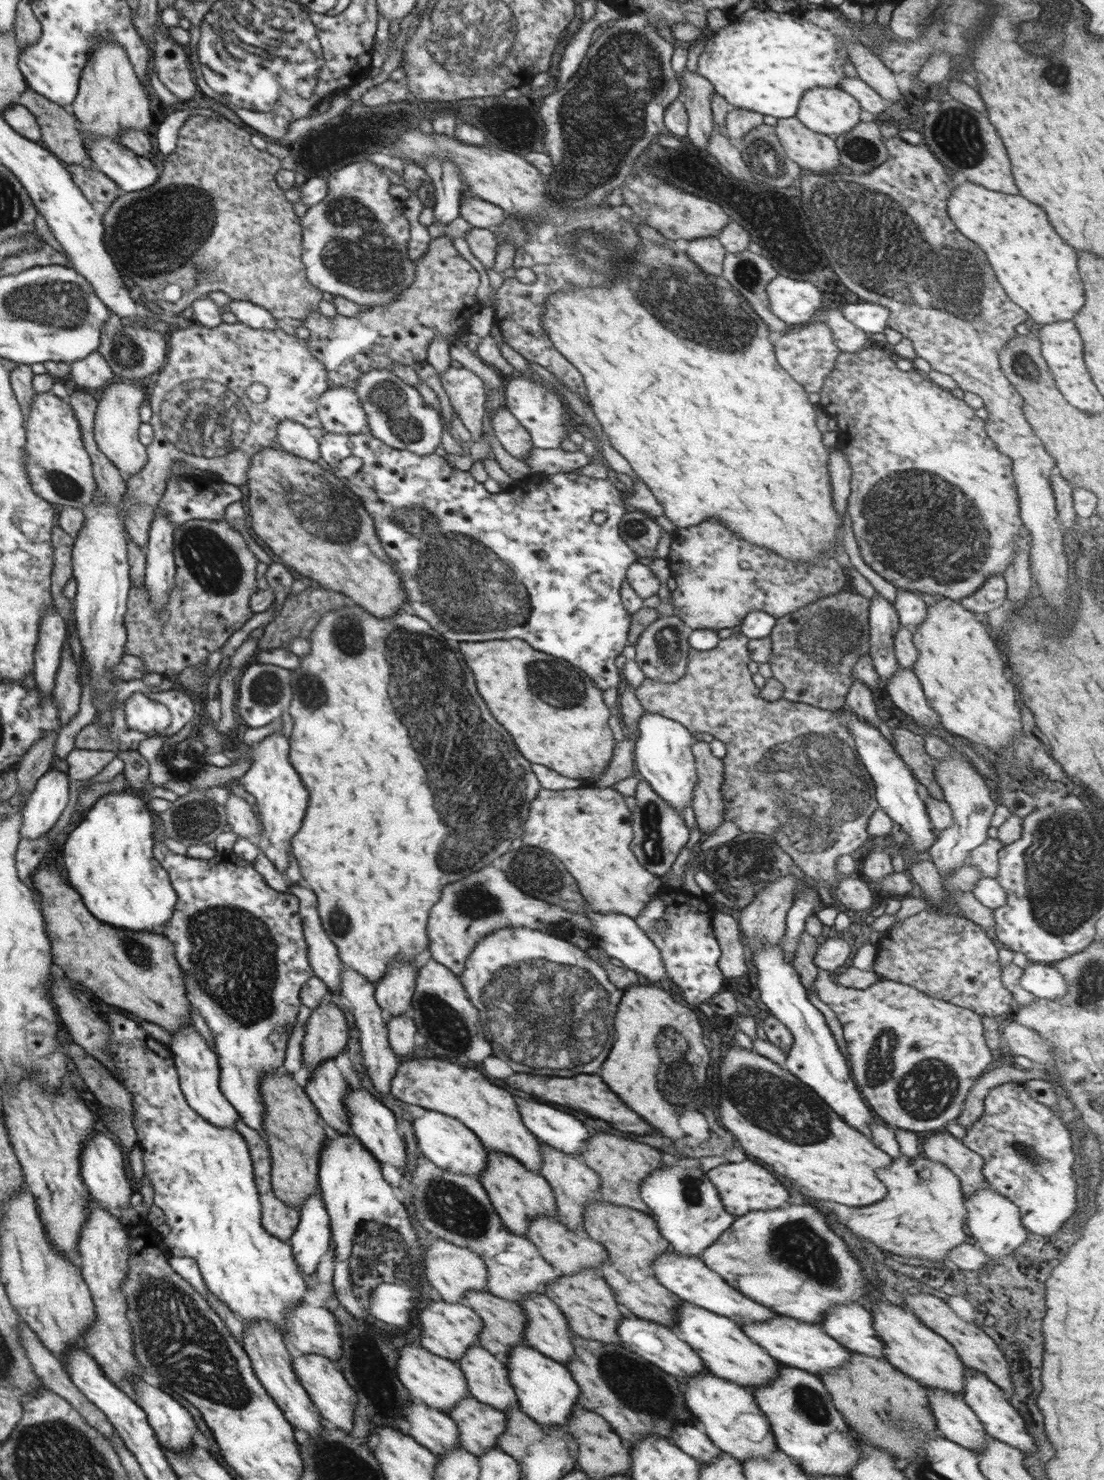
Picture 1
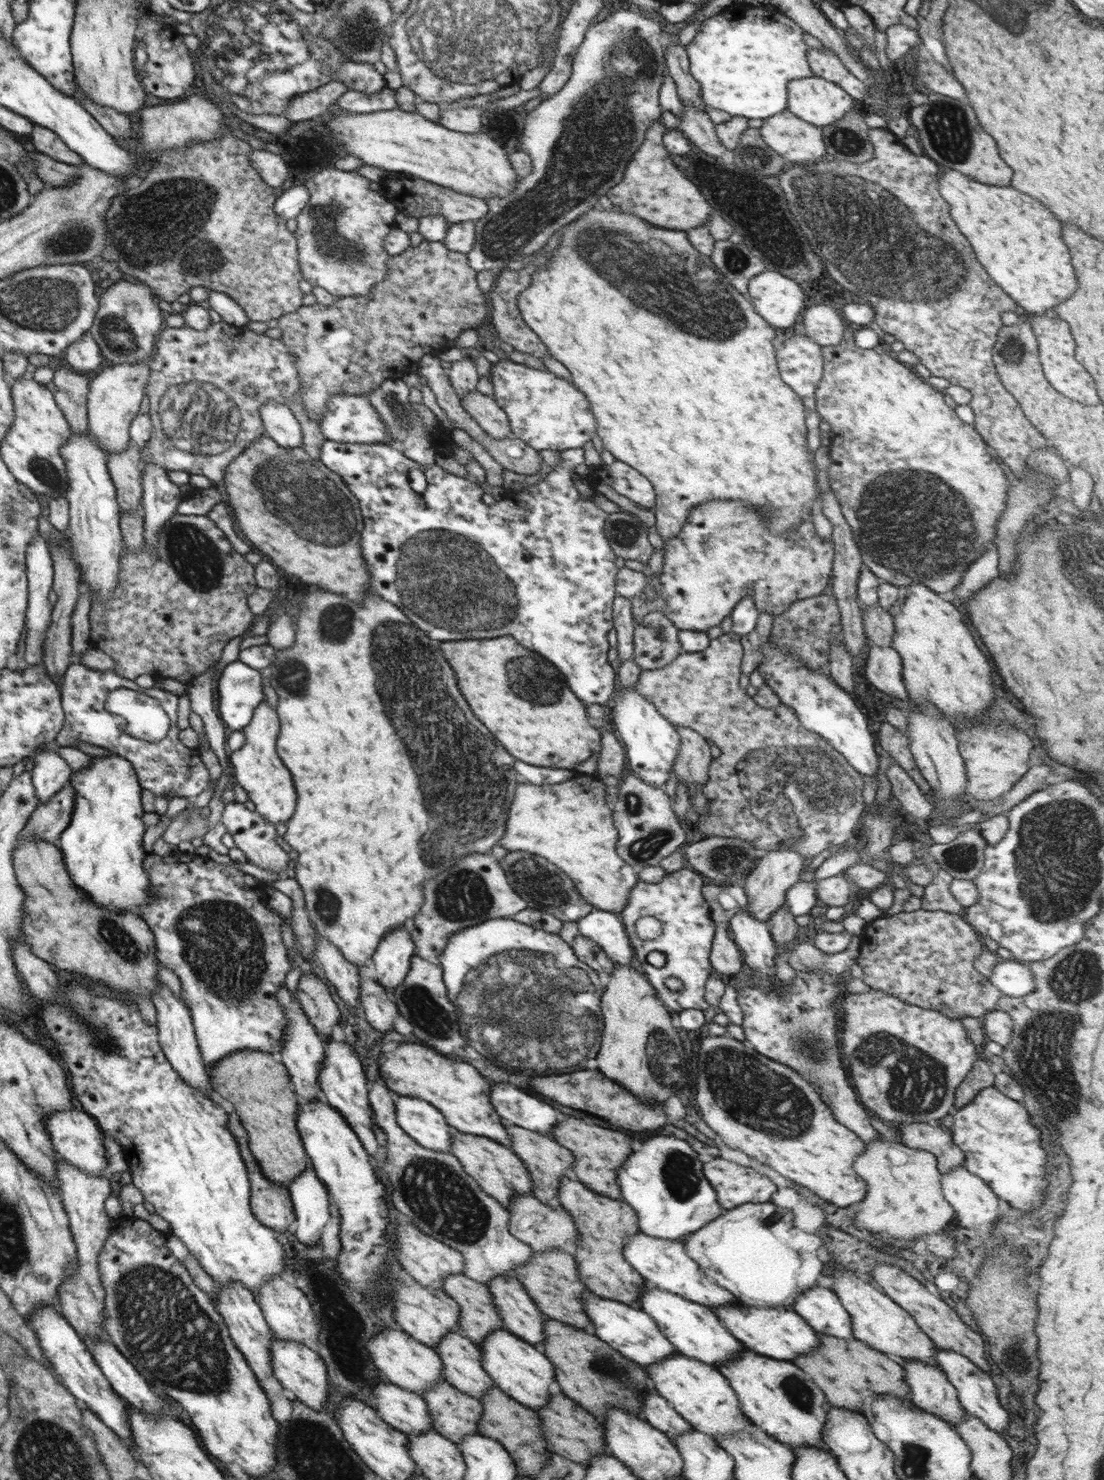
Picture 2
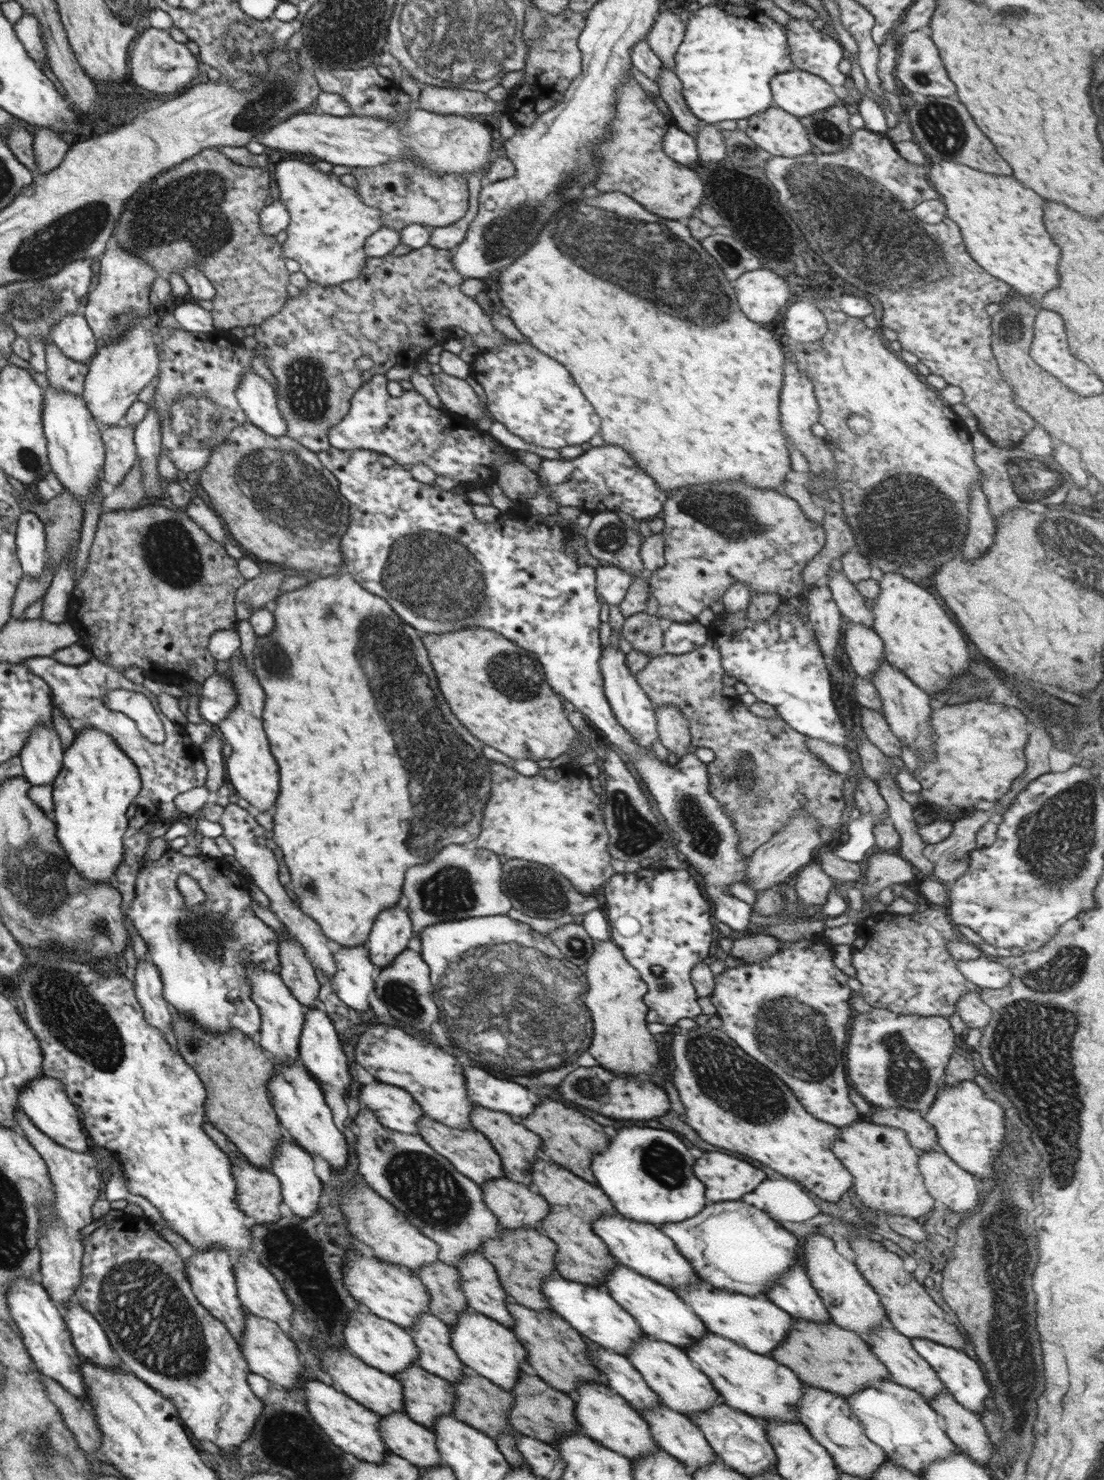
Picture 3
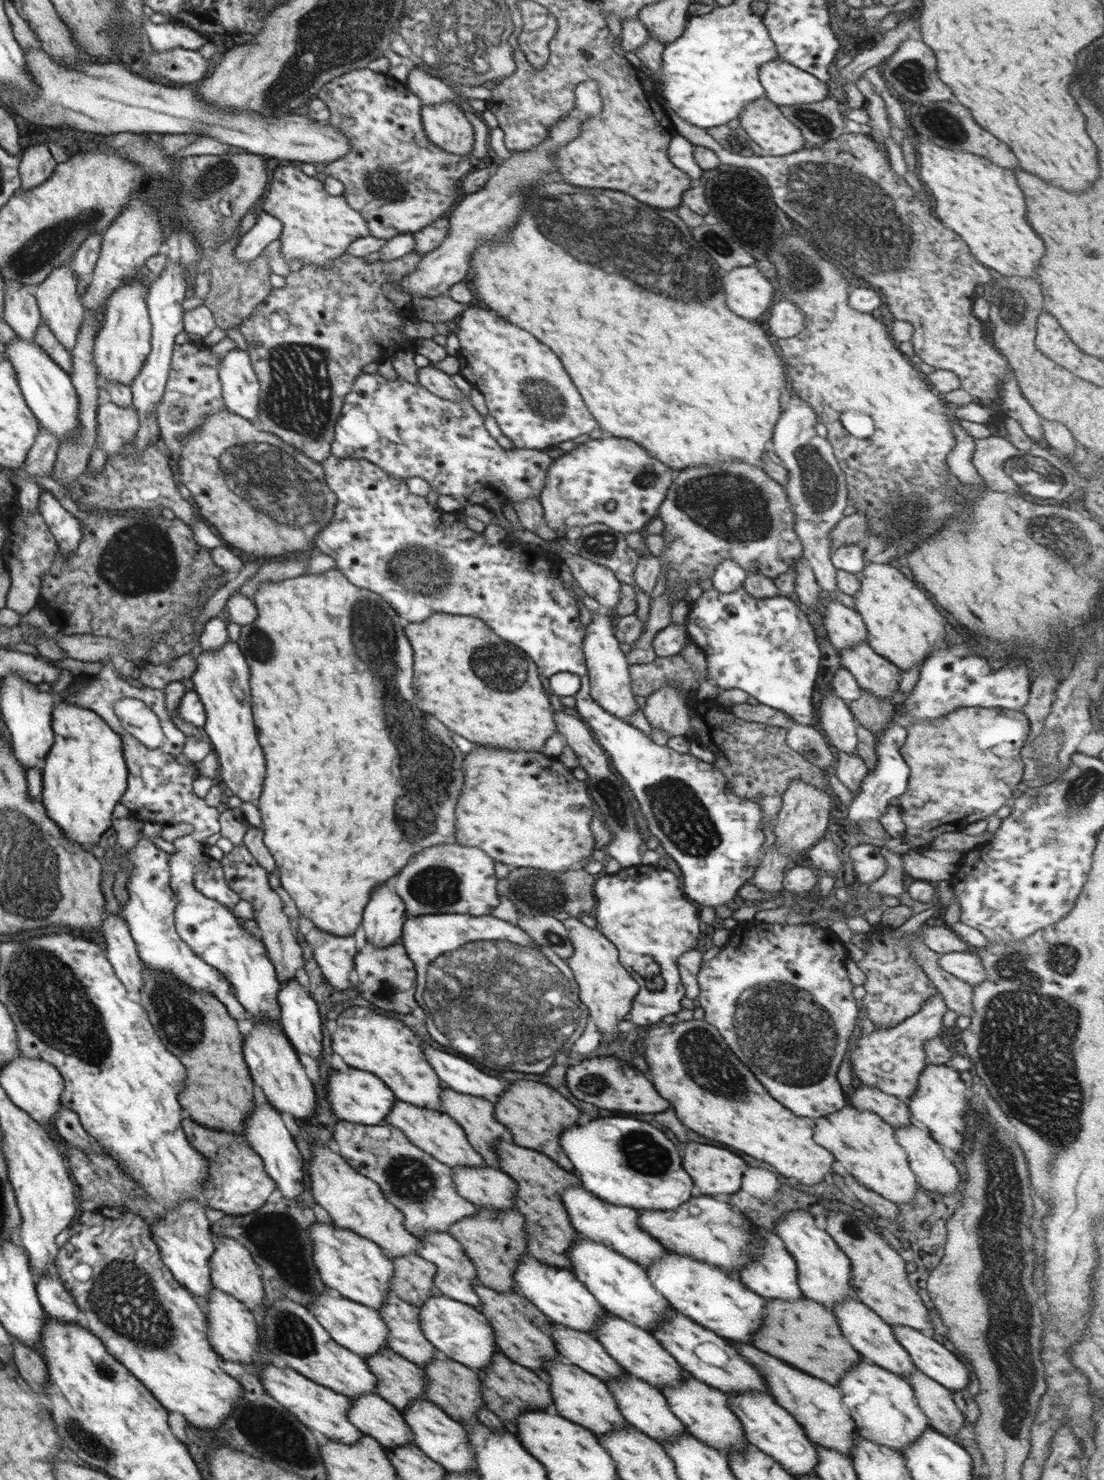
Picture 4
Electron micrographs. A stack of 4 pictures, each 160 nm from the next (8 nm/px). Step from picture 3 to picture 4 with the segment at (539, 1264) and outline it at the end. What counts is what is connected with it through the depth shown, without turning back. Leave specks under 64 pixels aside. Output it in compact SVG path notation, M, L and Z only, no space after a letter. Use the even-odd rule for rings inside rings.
M478 1207L472 1218L460 1220L450 1227L450 1234L464 1249L478 1273L478 1282L498 1292L516 1292L514 1272L518 1263L528 1257L528 1239L524 1233L524 1216L514 1209Z

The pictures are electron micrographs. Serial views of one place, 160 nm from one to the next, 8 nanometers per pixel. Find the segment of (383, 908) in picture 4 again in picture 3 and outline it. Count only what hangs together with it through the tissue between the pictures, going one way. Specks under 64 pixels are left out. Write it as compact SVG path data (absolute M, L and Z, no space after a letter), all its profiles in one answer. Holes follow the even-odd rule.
M402 906L385 908L374 919L368 935L369 959L378 968L388 966L400 952L408 949L413 932L409 914Z

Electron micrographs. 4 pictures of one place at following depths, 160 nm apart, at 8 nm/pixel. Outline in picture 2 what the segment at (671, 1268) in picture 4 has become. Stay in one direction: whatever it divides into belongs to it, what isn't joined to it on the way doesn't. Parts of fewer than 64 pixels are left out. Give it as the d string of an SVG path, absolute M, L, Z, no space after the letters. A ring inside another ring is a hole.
M742 1304L742 1306L712 1307L711 1311L719 1318L732 1336L736 1337L746 1349L762 1356L770 1356L776 1360L794 1360L804 1352L810 1352L818 1346L816 1332L804 1318L792 1309L755 1307Z

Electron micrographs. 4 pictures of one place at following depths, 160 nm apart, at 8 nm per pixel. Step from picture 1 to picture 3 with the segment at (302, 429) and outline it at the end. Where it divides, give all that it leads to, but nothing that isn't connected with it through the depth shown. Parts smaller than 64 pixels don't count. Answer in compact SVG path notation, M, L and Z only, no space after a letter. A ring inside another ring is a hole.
M257 373L243 374L240 386L236 388L236 400L254 426L270 436L286 434L287 426L277 405L275 388Z

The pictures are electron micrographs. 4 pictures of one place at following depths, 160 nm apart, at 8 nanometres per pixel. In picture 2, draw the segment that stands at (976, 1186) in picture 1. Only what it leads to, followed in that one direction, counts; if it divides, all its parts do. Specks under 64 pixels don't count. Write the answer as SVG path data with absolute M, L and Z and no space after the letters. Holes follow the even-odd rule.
M925 1122L894 1123L892 1126L898 1132L898 1142L931 1152L937 1158L937 1167L942 1173L963 1166L964 1153L954 1144L951 1134L941 1127Z

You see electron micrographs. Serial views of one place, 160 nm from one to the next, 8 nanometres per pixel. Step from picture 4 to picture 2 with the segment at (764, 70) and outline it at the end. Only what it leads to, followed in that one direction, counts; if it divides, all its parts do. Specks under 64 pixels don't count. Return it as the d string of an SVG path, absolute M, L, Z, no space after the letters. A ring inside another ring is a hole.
M816 75L791 80L787 91L787 110L817 127L840 120L855 103L843 88Z

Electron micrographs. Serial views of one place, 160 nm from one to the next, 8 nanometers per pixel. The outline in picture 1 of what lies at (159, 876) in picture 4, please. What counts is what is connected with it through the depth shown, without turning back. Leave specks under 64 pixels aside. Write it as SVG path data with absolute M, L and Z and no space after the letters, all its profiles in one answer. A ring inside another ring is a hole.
M159 841L153 846L153 855L158 860L158 863L162 865L162 868L166 870L166 873L168 873L172 888L174 888L178 897L178 902L174 905L171 919L169 923L163 924L161 934L174 945L175 959L178 961L185 977L186 998L194 1009L198 1009L200 1016L204 1018L214 1037L215 1053L218 1057L220 1067L219 1087L225 1099L238 1111L240 1118L250 1128L253 1128L264 1136L265 1129L263 1128L262 1121L265 1115L265 1108L261 1092L259 1091L261 1076L265 1075L268 1071L282 1069L286 1056L287 1042L294 1030L298 1010L302 1006L299 997L300 988L302 988L309 978L315 975L309 963L309 948L307 948L305 936L302 932L302 919L298 912L299 900L292 893L278 892L270 888L266 884L264 877L254 869L254 866L239 859L234 852L218 851L217 855L214 858L210 858L210 860L198 860L198 858L190 858L186 854L180 855L172 852L165 847L165 844Z

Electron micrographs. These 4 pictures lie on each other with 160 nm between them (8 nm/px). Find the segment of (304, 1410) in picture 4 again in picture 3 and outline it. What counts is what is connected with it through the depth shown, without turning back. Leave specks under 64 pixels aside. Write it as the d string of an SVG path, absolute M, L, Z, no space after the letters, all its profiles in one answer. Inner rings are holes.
M307 1379L303 1386L305 1405L313 1421L344 1452L354 1455L358 1460L380 1464L390 1450L384 1444L379 1432L379 1415L362 1406L350 1395L344 1394L334 1386L328 1386L316 1379Z

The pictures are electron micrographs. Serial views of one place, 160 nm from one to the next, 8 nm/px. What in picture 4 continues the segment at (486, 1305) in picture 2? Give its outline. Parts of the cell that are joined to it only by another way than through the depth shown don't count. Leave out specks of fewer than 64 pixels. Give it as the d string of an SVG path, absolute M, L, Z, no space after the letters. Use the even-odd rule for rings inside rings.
M415 1254L388 1257L394 1264L391 1292L399 1299L418 1308L429 1296L439 1294L434 1287L435 1264Z

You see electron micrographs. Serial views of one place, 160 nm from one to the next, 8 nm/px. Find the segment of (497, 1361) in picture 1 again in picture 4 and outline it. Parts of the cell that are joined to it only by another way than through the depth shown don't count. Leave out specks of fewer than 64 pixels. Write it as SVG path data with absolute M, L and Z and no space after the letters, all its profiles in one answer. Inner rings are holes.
M392 1293L383 1300L378 1311L379 1317L386 1323L388 1329L388 1345L390 1345L391 1351L418 1366L429 1363L432 1359L436 1359L436 1356L442 1356L438 1349L432 1347L432 1344L424 1337L419 1323L419 1316L417 1316L418 1311L414 1305L399 1299Z

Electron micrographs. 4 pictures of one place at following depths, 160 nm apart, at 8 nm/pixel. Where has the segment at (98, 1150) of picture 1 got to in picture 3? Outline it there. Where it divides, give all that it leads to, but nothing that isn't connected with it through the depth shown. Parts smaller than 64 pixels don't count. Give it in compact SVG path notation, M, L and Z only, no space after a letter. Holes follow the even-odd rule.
M44 1074L40 1079L32 1080L18 1097L20 1097L21 1109L42 1132L46 1133L46 1136L53 1137L58 1144L74 1152L88 1153L91 1151L87 1142L88 1134L83 1128L79 1112L70 1102L65 1084L61 1080L47 1077Z

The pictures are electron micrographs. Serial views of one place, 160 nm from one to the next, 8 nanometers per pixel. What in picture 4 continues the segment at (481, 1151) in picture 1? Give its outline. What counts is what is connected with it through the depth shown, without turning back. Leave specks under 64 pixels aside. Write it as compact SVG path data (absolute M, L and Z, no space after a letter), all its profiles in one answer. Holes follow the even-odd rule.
M350 1067L349 1070L334 1069L325 1084L325 1091L320 1093L321 1098L328 1102L333 1115L339 1120L364 1125L385 1124L385 1116L393 1109L396 1095L371 1072Z

